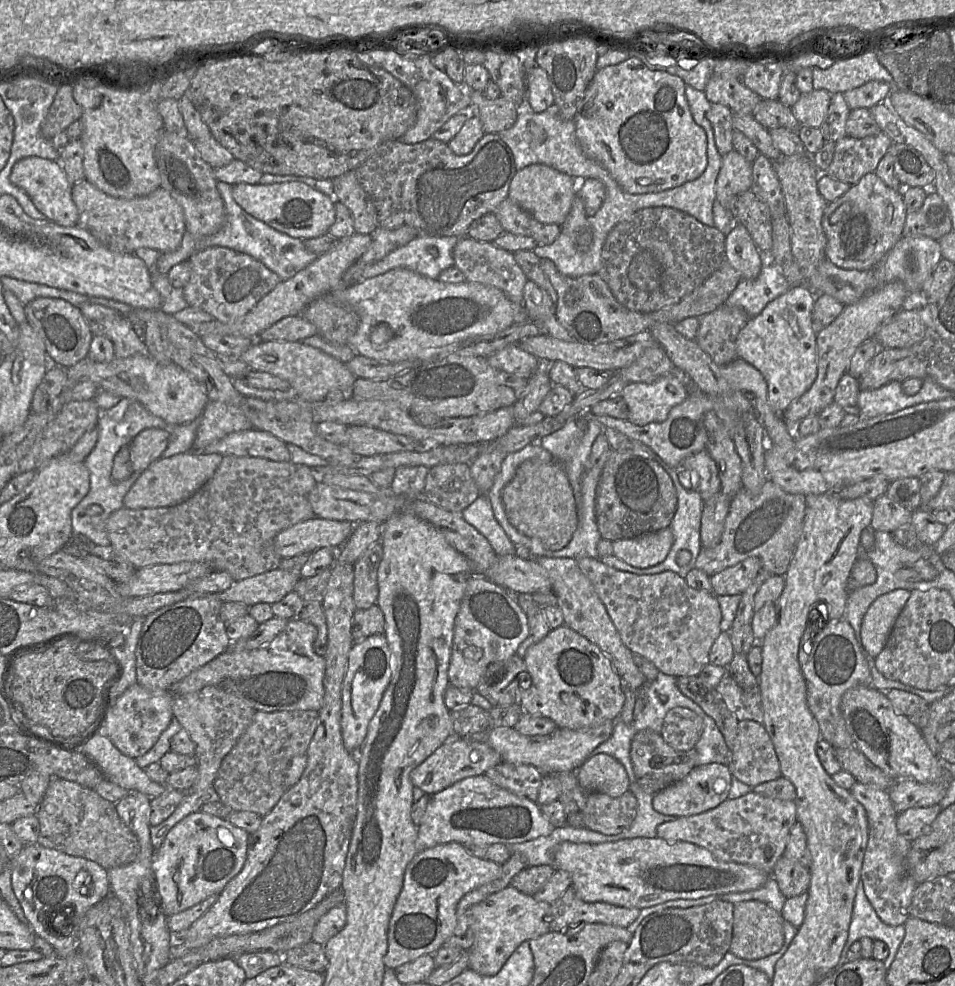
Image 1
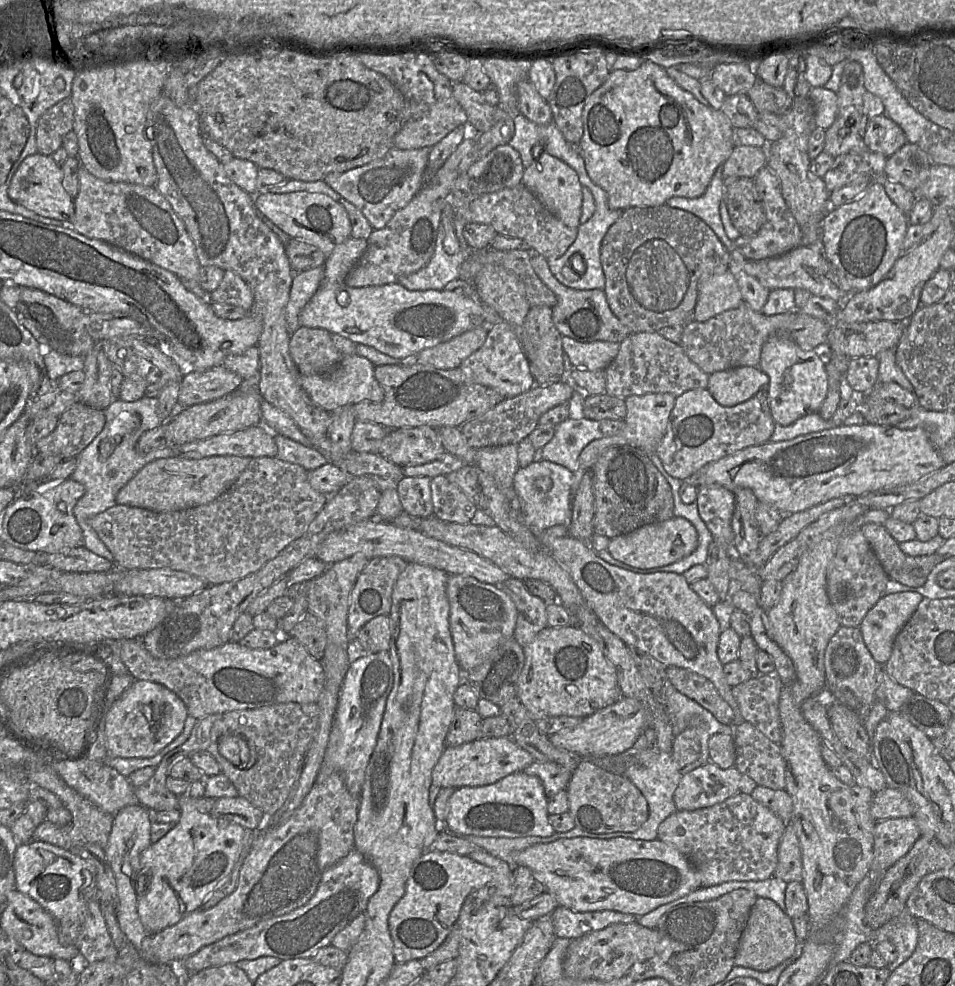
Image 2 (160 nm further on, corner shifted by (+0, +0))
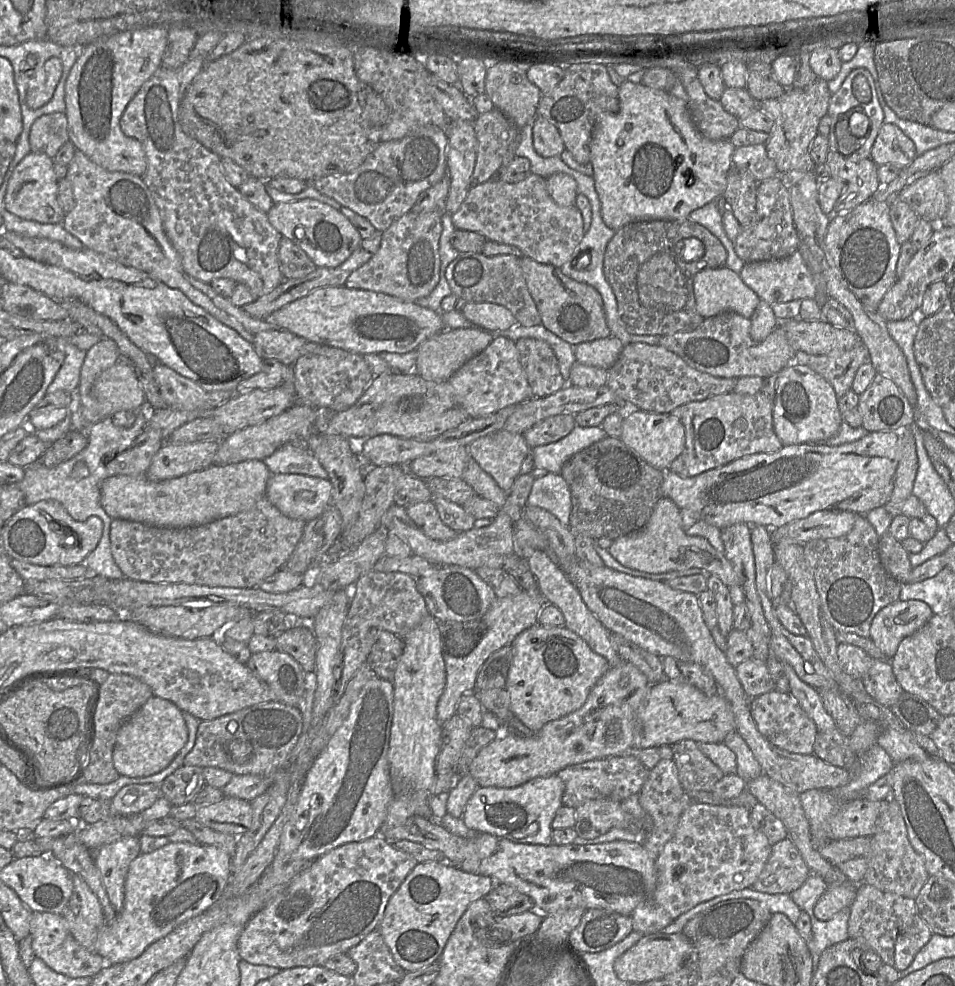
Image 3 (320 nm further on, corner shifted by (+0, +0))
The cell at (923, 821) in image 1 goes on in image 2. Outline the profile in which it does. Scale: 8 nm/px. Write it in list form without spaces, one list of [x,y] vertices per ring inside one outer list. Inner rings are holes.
[[[913,816],[877,822],[869,875],[873,875],[878,881],[891,866],[908,853],[920,836],[920,829]]]

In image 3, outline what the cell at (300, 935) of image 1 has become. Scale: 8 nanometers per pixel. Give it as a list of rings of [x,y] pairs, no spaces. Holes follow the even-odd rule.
[[[381,835],[331,850],[312,861],[244,925],[237,943],[241,960],[284,970],[322,966],[330,957],[345,954],[379,927],[389,899],[417,864]]]

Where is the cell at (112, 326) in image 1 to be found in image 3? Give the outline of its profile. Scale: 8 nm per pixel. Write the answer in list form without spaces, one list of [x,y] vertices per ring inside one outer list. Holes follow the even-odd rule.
[[[162,363],[153,366],[153,374],[167,406],[180,410],[194,410],[206,396],[206,391],[198,384]]]

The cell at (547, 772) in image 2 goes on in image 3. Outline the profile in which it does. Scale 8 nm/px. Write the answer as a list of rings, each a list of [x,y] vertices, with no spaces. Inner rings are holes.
[[[636,752],[571,765],[557,773],[565,785],[562,803],[574,809],[595,799],[610,799],[621,803],[629,796],[640,793],[650,771],[638,759]]]

